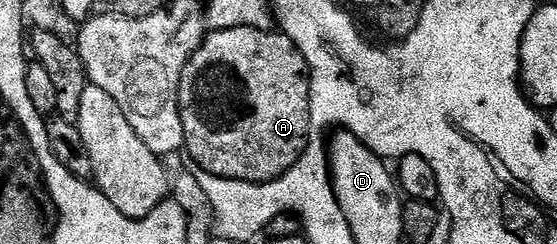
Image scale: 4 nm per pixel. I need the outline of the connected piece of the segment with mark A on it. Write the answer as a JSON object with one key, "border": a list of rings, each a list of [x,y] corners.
{"border":[[[218,29],[209,31],[201,44],[196,45],[192,57],[186,62],[186,66],[180,75],[180,117],[182,118],[182,130],[184,131],[184,148],[192,155],[192,160],[199,171],[209,172],[215,176],[221,176],[227,180],[244,180],[247,184],[265,184],[278,179],[286,174],[298,162],[308,145],[312,123],[310,122],[310,73],[308,64],[302,58],[302,54],[294,46],[289,36],[279,30],[263,32],[260,29]]]}

